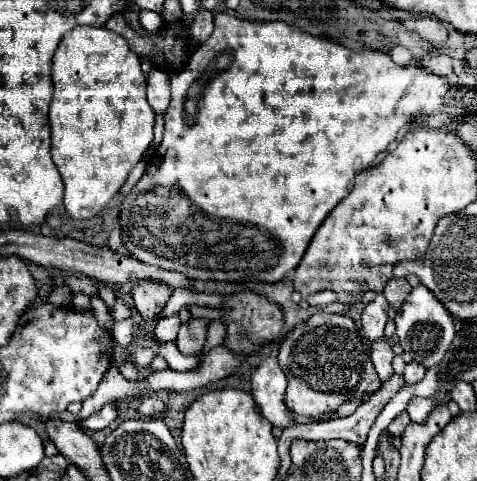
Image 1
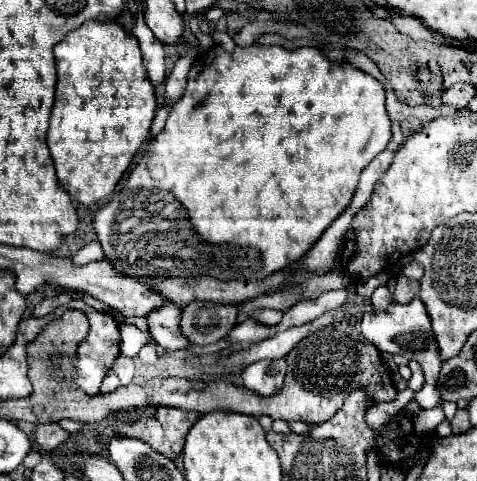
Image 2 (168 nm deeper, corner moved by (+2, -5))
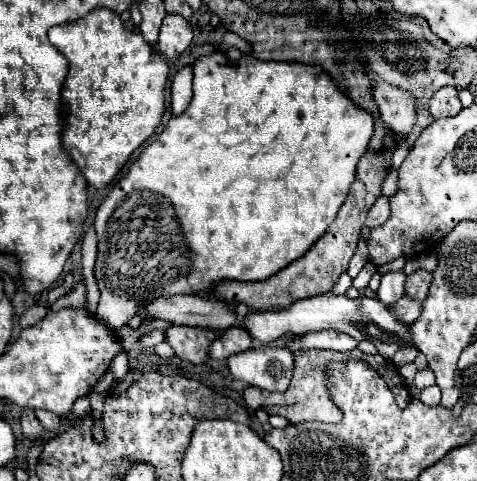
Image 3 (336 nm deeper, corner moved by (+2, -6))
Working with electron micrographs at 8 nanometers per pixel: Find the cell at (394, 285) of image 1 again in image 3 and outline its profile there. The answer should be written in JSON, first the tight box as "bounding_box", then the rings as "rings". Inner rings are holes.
{"bounding_box":[405,270,431,302],"rings":[[[417,270],[413,274],[407,276],[405,282],[405,296],[411,296],[411,300],[419,300],[423,302],[427,292],[429,292],[429,284],[431,284],[431,272],[427,270]]]}

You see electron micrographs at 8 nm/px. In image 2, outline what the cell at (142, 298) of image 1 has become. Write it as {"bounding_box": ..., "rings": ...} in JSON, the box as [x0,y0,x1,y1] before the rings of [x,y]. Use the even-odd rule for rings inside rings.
{"bounding_box":[147,307,191,349],"rings":[[[163,307],[163,311],[153,311],[147,315],[149,333],[151,337],[165,349],[187,349],[191,343],[181,335],[181,309],[175,307]]]}

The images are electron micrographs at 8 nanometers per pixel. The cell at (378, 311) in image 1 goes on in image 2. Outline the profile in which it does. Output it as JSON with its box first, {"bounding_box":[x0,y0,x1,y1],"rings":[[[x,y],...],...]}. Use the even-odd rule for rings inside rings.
{"bounding_box":[371,285,393,309],"rings":[[[381,285],[381,287],[377,287],[375,289],[375,293],[371,295],[371,305],[373,305],[373,309],[387,309],[387,305],[391,305],[393,303],[393,295],[391,295],[391,291],[389,291],[389,287],[387,285]]]}

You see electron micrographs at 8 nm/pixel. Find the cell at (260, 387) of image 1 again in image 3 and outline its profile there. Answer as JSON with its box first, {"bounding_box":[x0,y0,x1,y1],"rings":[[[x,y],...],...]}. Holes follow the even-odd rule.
{"bounding_box":[227,348,293,392],"rings":[[[257,348],[233,354],[227,366],[233,380],[267,392],[285,392],[293,372],[293,354],[287,348]]]}

